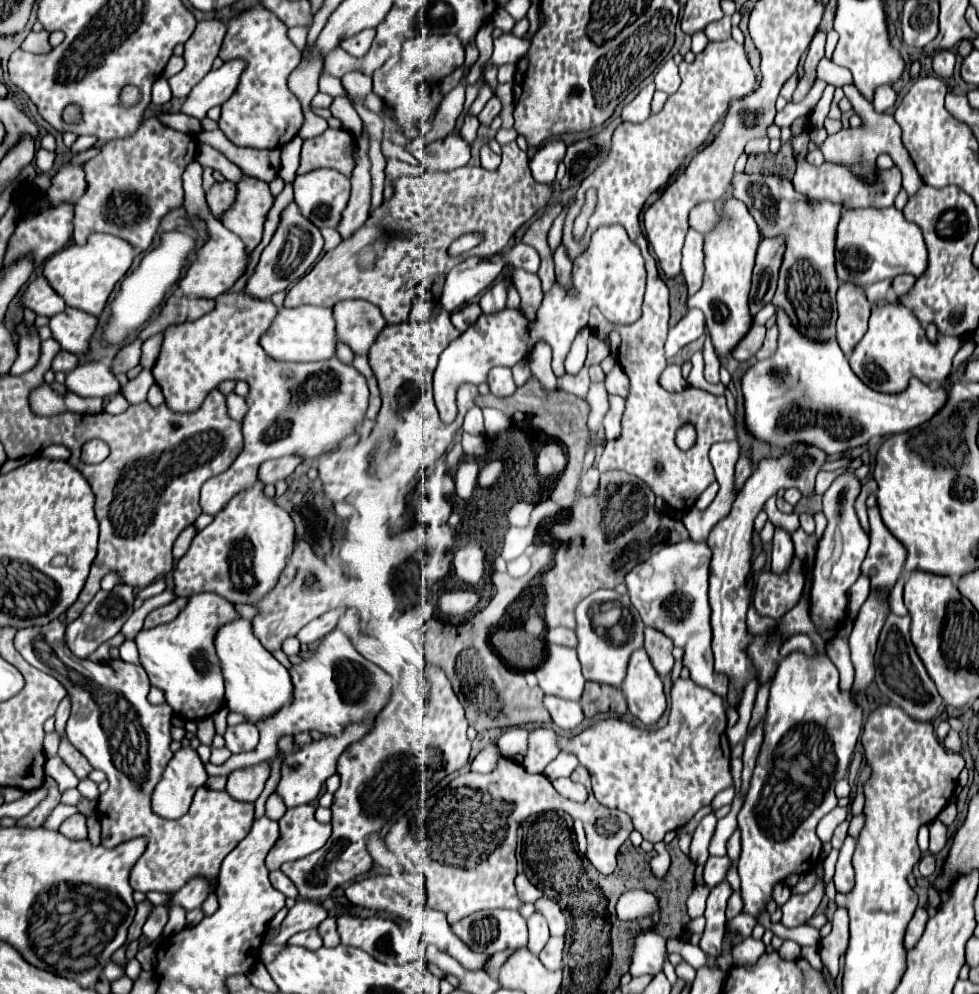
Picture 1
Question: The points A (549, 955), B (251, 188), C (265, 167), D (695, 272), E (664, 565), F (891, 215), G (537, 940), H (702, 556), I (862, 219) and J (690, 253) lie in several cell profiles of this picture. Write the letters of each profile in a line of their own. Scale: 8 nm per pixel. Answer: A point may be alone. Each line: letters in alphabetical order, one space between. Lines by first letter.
A
B
C
D J
E H
F I
G

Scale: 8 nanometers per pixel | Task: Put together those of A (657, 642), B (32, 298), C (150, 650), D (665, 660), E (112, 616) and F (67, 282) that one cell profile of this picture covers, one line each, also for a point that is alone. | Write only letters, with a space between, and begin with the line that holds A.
A D
B
C
E
F

